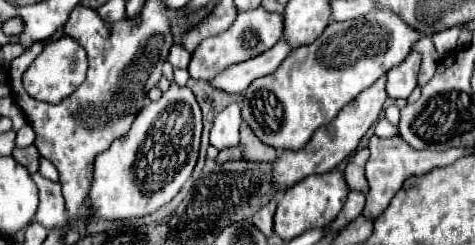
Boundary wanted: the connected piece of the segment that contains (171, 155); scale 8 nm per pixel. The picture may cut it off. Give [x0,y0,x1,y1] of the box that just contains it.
[87,84,201,220]

